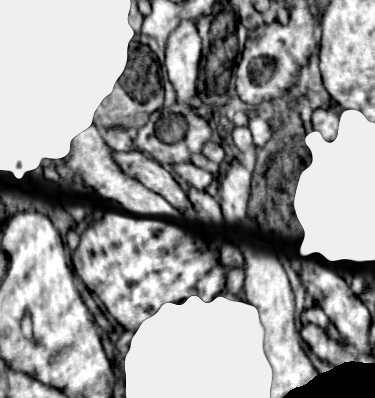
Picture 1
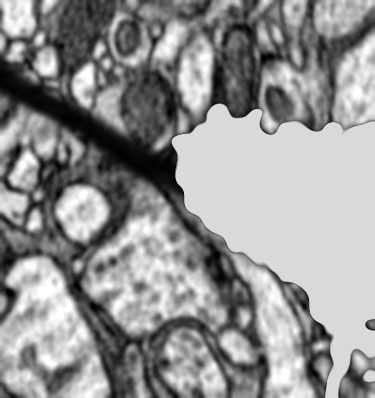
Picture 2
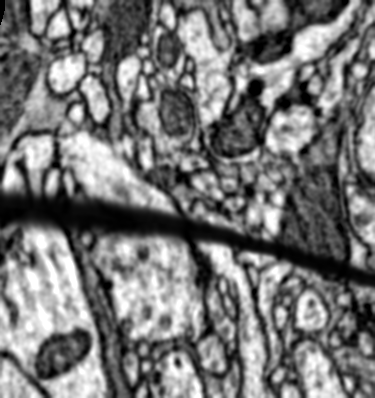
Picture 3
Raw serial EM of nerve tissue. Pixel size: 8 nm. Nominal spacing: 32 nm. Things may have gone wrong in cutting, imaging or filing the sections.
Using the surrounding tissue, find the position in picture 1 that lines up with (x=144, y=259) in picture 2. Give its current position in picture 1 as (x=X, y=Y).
(x=132, y=257)

